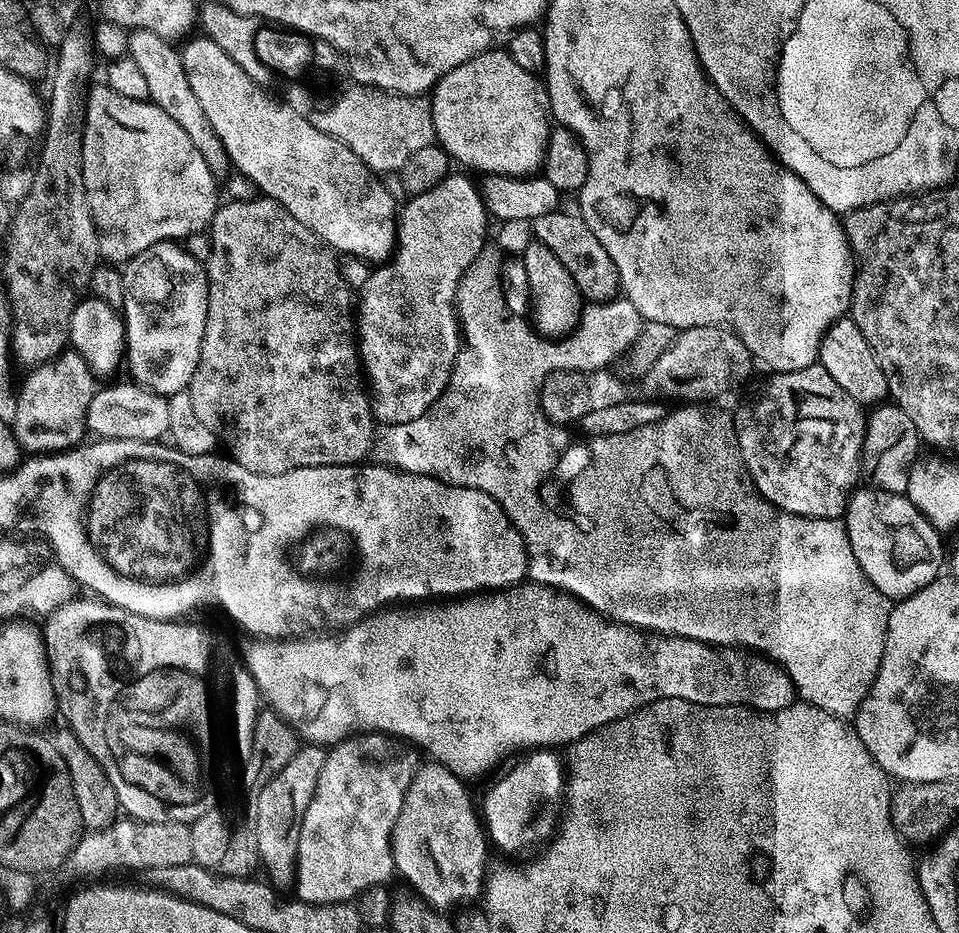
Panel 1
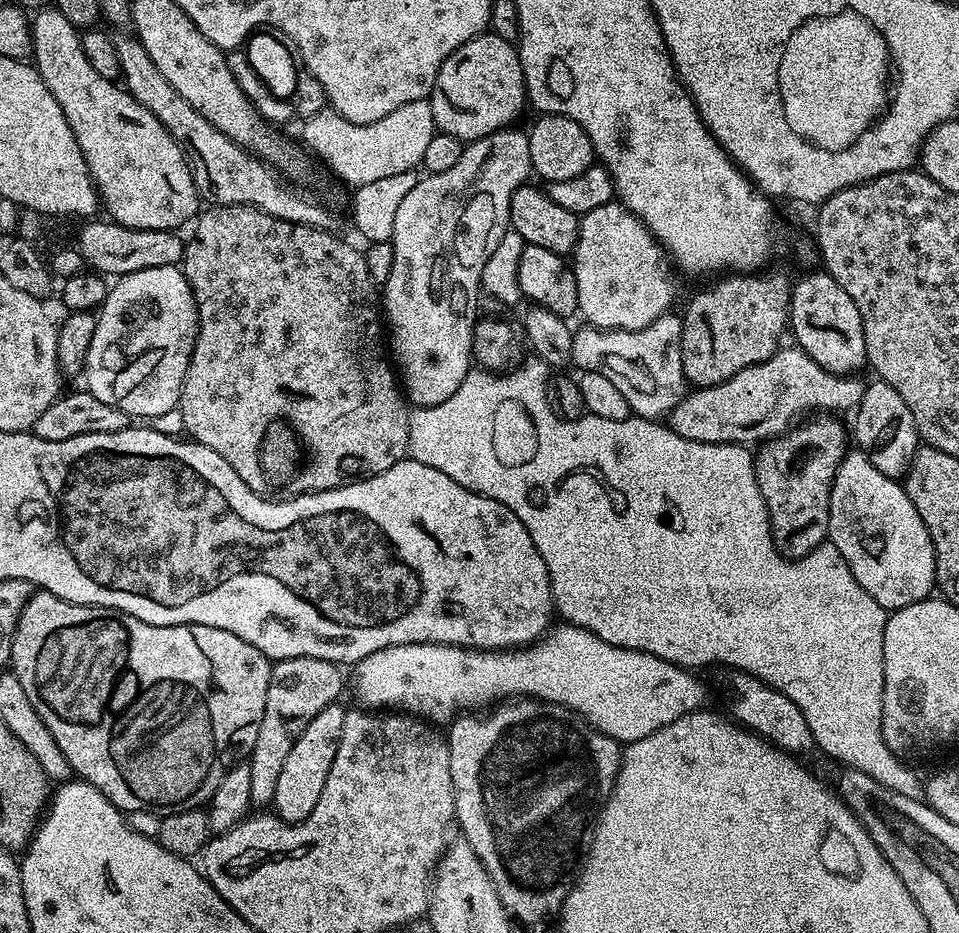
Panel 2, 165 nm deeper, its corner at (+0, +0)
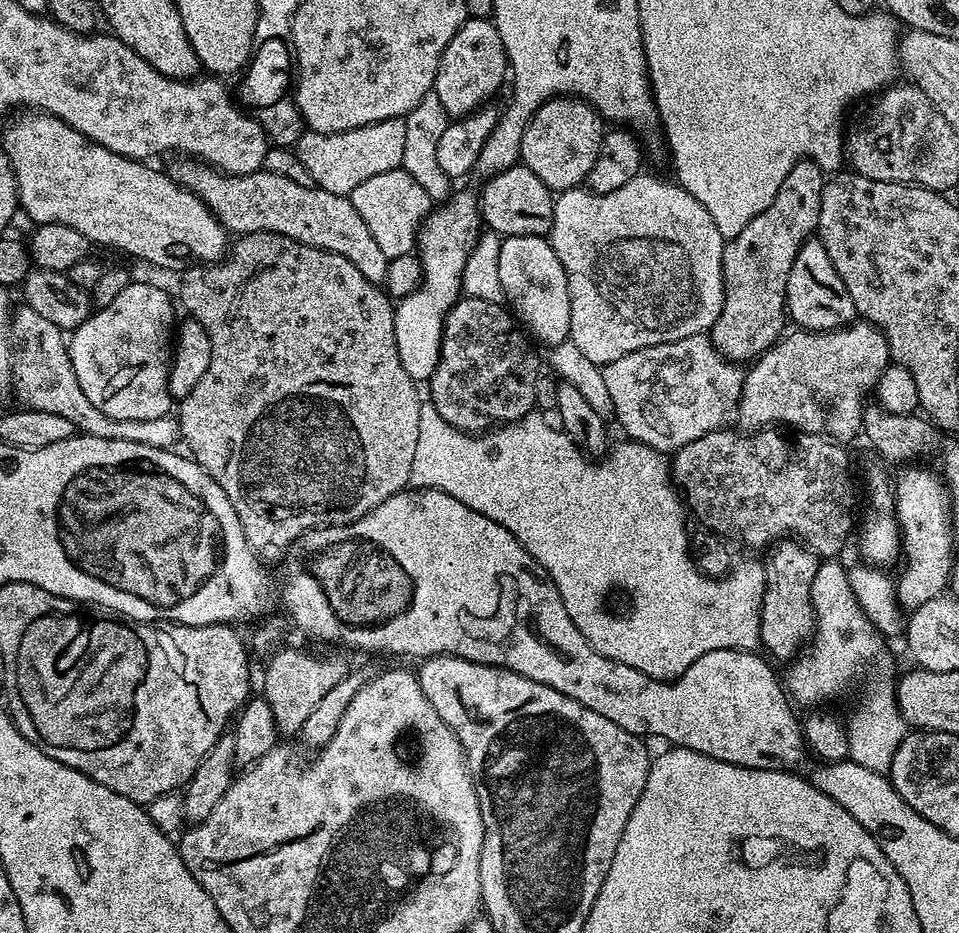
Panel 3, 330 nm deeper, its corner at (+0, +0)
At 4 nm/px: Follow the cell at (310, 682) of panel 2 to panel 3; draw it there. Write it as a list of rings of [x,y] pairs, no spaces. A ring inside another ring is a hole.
[[[284,648],[280,653],[277,654],[276,657],[273,658],[272,661],[268,664],[268,669],[264,672],[264,692],[262,692],[262,699],[266,702],[270,702],[270,710],[274,710],[274,722],[278,726],[278,730],[280,731],[281,737],[287,738],[287,736],[295,737],[302,730],[302,722],[306,722],[306,717],[312,713],[314,709],[317,708],[318,702],[329,690],[338,686],[338,682],[342,682],[342,678],[346,673],[350,671],[350,664],[347,664],[346,661],[343,660],[340,656],[335,656],[335,651],[332,650],[324,650],[328,652],[307,652],[304,648]]]

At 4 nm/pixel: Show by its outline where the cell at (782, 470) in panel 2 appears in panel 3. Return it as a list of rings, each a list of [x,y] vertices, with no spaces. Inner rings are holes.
[[[785,538],[771,545],[768,554],[768,560],[766,559],[764,564],[760,642],[763,651],[773,661],[788,662],[809,643],[816,627],[816,615],[812,605],[812,583],[814,574],[818,574],[822,560],[807,544],[795,538]]]

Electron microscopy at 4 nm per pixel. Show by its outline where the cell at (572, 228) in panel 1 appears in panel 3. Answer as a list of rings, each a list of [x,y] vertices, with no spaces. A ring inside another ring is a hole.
[[[517,162],[513,168],[487,177],[482,192],[482,220],[491,231],[501,238],[505,236],[543,236],[547,237],[554,222],[554,206],[556,201],[551,188],[546,187],[542,178],[534,174],[522,162]]]

